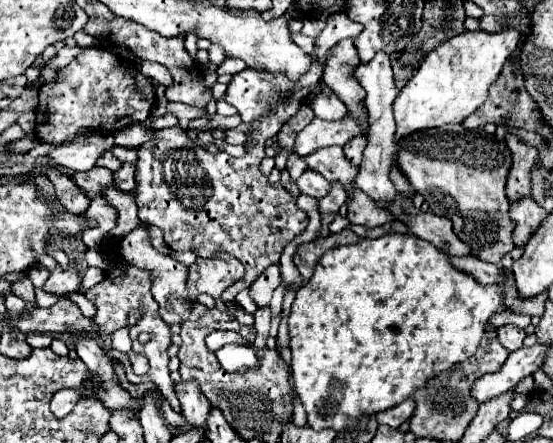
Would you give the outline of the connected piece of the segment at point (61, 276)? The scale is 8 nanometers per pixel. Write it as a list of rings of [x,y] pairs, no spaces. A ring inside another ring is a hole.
[[[72,261],[66,271],[60,269],[60,267],[56,267],[56,269],[52,271],[50,279],[46,281],[44,289],[50,291],[50,293],[56,293],[56,295],[60,295],[60,297],[64,297],[64,295],[70,293],[70,291],[80,291],[80,277],[78,277],[78,267],[76,267],[76,263]]]

